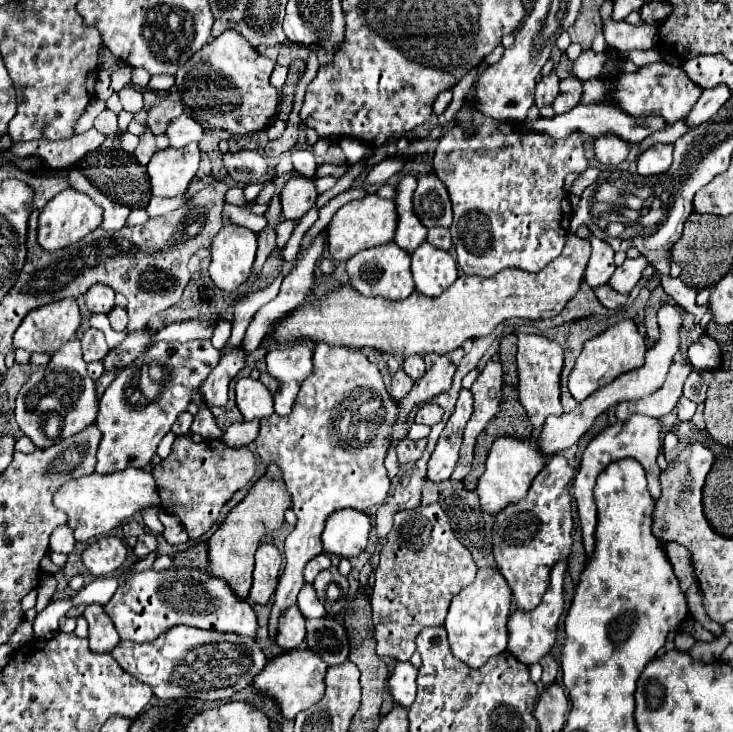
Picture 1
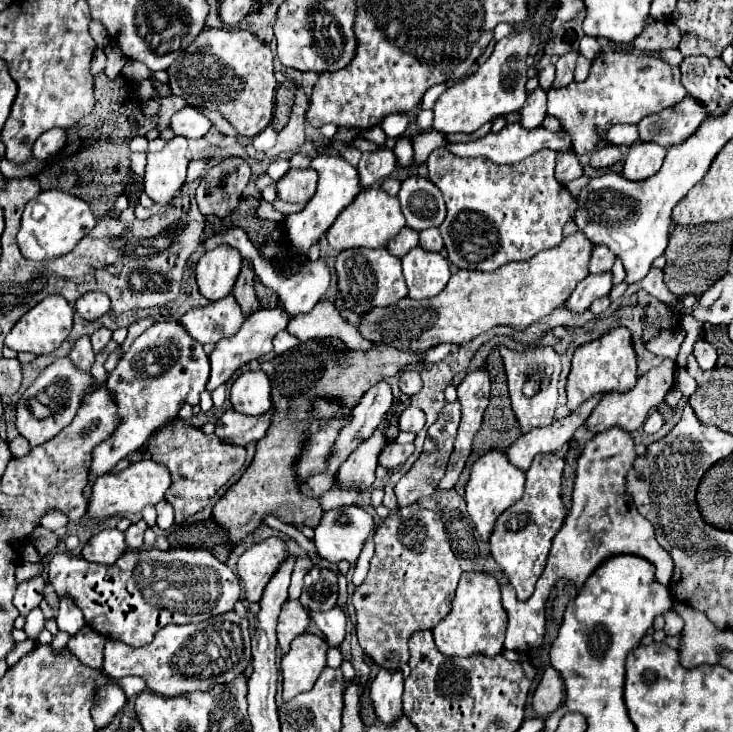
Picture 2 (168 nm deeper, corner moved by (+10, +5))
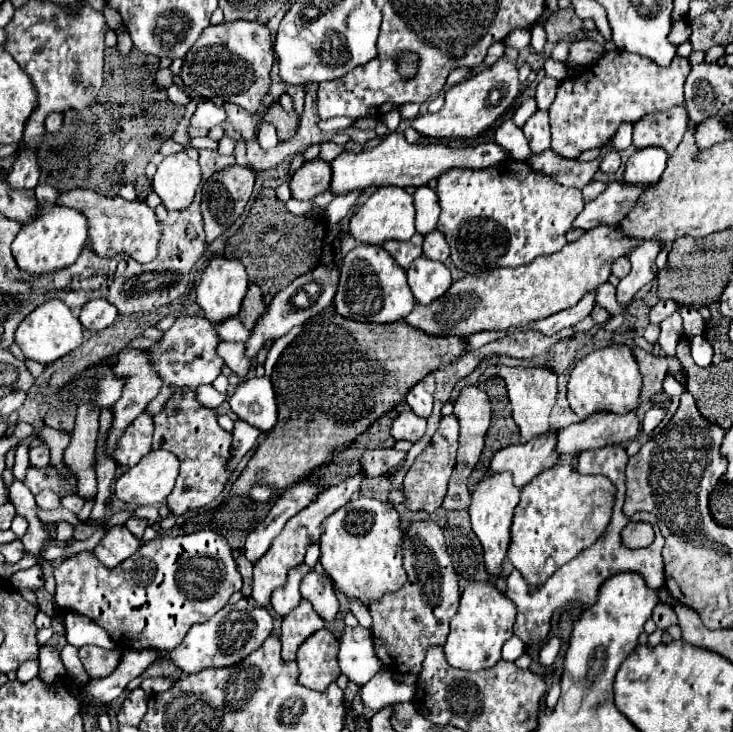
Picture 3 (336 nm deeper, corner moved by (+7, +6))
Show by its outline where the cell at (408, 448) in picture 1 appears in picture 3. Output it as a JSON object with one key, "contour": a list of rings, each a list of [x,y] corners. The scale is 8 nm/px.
{"contour":[[[385,448],[385,450],[369,450],[361,456],[363,464],[363,474],[365,476],[381,476],[395,472],[405,460],[405,452],[399,452],[395,448]]]}

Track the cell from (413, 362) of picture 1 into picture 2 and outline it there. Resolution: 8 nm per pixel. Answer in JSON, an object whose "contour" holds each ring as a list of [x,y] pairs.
{"contour":[[[410,369],[410,371],[402,371],[400,373],[400,391],[408,397],[416,395],[418,391],[422,389],[422,379],[420,379],[420,373]]]}

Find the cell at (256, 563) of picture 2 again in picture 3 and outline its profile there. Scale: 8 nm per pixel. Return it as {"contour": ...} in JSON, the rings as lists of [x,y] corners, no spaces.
{"contour":[[[359,472],[359,474],[351,476],[351,478],[345,478],[343,482],[335,484],[335,486],[327,488],[311,506],[303,508],[295,518],[291,518],[291,520],[285,524],[283,532],[275,538],[275,542],[271,544],[271,548],[253,564],[253,592],[251,592],[251,596],[253,596],[253,600],[255,600],[259,606],[267,606],[267,604],[269,604],[271,592],[273,592],[275,588],[279,588],[279,586],[285,584],[287,572],[289,572],[293,566],[297,566],[297,564],[303,562],[305,548],[307,548],[311,542],[317,542],[317,540],[319,540],[319,536],[321,536],[321,532],[323,532],[323,530],[321,530],[321,522],[323,522],[329,514],[333,514],[337,508],[345,506],[345,504],[351,500],[353,492],[359,490],[359,486],[361,486],[363,480],[365,480],[365,476]]]}

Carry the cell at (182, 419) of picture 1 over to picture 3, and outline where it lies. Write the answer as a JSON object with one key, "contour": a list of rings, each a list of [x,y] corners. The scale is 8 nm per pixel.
{"contour":[[[206,384],[200,386],[197,391],[197,398],[199,402],[210,409],[215,409],[219,405],[221,405],[225,399],[227,394],[218,393],[211,384]]]}

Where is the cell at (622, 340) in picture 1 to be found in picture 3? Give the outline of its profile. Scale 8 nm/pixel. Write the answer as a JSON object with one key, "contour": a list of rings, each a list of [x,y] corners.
{"contour":[[[611,344],[607,348],[593,350],[585,358],[581,358],[567,384],[567,400],[573,412],[585,420],[589,414],[597,410],[609,410],[617,414],[625,414],[639,406],[639,390],[641,390],[641,372],[637,360],[627,344]]]}

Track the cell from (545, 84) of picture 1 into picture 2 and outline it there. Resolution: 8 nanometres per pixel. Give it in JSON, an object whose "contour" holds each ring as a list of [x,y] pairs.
{"contour":[[[538,87],[534,93],[526,97],[526,103],[520,111],[520,125],[524,129],[536,129],[542,125],[546,117],[546,93]]]}

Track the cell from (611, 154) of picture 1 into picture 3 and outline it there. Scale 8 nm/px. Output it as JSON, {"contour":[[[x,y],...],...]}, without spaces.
{"contour":[[[607,150],[607,154],[603,156],[603,160],[601,160],[601,170],[603,172],[617,172],[617,168],[621,166],[621,158],[619,158],[619,152],[617,150]]]}

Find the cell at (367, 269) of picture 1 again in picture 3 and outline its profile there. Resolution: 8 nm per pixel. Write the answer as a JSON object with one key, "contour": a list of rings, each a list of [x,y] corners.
{"contour":[[[361,244],[353,248],[339,266],[339,286],[335,308],[341,316],[357,322],[391,324],[405,318],[415,306],[415,298],[407,288],[405,270],[395,264],[395,258],[383,246]]]}

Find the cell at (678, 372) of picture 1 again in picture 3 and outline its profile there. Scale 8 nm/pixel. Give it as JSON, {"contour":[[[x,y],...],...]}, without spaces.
{"contour":[[[637,410],[627,414],[615,412],[595,412],[587,420],[571,424],[559,430],[557,452],[559,454],[579,454],[583,450],[603,448],[605,444],[627,444],[641,430],[641,420]]]}

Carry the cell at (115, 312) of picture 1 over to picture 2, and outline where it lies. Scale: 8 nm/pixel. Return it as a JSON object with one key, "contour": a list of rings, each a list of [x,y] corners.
{"contour":[[[98,329],[92,337],[90,337],[90,341],[92,341],[92,347],[94,347],[94,355],[98,355],[98,353],[102,353],[102,349],[108,345],[108,341],[112,339],[112,331],[110,329]]]}

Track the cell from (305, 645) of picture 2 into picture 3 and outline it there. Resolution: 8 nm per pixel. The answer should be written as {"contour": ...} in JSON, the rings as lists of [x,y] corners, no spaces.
{"contour":[[[329,630],[309,636],[297,650],[299,684],[323,692],[341,674],[337,664],[337,638]]]}

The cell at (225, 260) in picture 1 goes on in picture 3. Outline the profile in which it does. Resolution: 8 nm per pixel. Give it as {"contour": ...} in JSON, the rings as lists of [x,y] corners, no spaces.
{"contour":[[[211,258],[203,278],[197,286],[197,304],[205,310],[205,318],[209,322],[221,322],[233,314],[239,312],[241,300],[247,292],[247,272],[239,260],[229,260],[229,258]]]}

